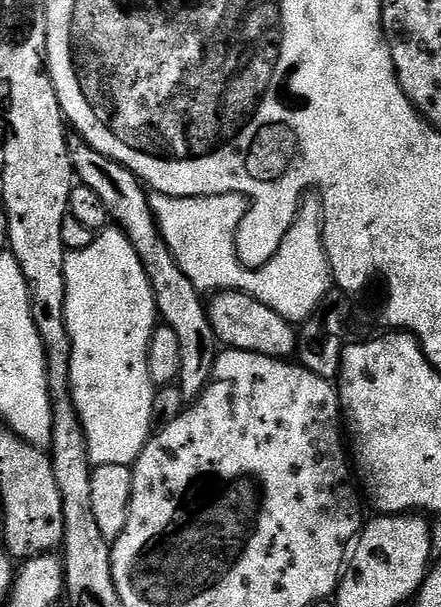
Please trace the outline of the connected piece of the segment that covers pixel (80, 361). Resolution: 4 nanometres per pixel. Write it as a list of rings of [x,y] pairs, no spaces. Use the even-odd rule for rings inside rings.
[[[110,225],[95,234],[92,245],[88,249],[66,252],[66,264],[64,265],[64,277],[66,278],[66,324],[68,333],[74,348],[72,349],[72,361],[70,362],[70,394],[74,401],[74,408],[78,410],[80,421],[86,430],[88,437],[88,449],[90,450],[90,462],[95,467],[100,465],[124,465],[130,467],[140,457],[146,442],[152,434],[152,401],[156,390],[154,382],[148,377],[148,341],[152,337],[156,324],[159,322],[156,301],[152,293],[152,285],[144,273],[144,265],[136,253],[136,249],[128,241],[124,232],[117,226]]]

